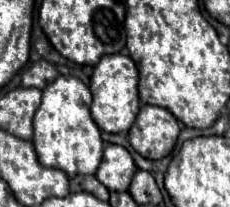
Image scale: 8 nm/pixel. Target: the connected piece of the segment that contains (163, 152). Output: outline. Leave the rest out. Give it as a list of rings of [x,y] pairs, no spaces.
[[[141,106],[131,130],[129,142],[131,146],[147,160],[165,158],[179,136],[177,118],[159,106]]]

